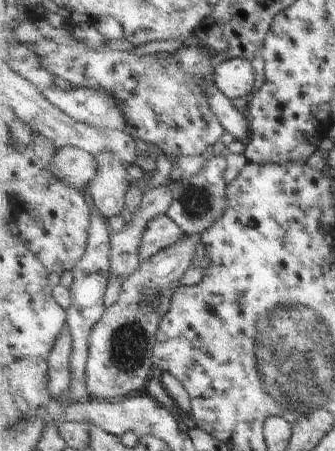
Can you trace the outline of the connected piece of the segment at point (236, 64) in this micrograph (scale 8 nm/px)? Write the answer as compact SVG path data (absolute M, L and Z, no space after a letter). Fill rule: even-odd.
M226 59L214 69L212 79L218 89L232 100L235 97L248 97L252 93L256 71L249 59Z

